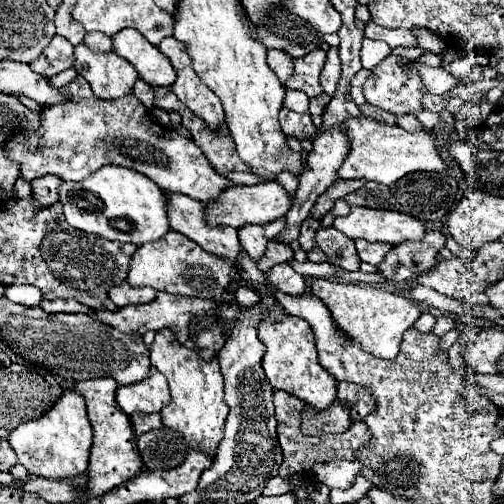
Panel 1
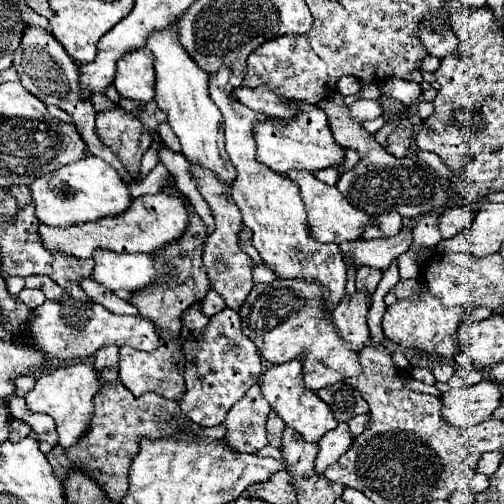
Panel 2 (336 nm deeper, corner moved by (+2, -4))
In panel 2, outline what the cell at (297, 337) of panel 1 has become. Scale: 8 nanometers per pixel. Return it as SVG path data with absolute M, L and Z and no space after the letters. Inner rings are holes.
M291 360L279 366L271 366L269 370L263 372L263 380L261 380L261 394L263 398L271 404L273 412L279 414L279 418L295 428L305 442L317 442L323 434L327 434L329 430L333 430L337 426L337 420L331 412L331 408L311 390L307 390L303 386L303 378L301 378L301 360Z

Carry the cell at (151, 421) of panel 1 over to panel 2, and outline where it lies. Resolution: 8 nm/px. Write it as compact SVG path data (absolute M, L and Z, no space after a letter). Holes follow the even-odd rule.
M113 380L113 382L105 382L101 386L101 390L95 396L95 412L91 416L91 426L89 430L79 438L77 444L69 446L69 448L61 448L55 446L51 452L45 454L45 458L49 460L49 464L53 466L53 474L65 482L65 478L69 476L69 472L73 468L81 470L83 474L87 474L91 480L95 480L105 496L111 502L119 502L119 498L123 498L123 494L127 494L127 478L129 478L129 468L131 462L135 458L135 454L139 452L139 444L143 438L149 440L157 440L163 438L165 434L171 432L171 420L173 418L181 418L191 432L203 436L203 438L225 438L227 436L227 428L223 424L215 426L215 428L201 428L199 424L193 424L179 408L177 402L161 398L157 394L143 394L139 398L131 396L121 380Z

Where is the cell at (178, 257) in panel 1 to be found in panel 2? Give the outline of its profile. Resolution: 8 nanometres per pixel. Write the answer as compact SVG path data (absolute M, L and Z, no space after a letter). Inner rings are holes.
M95 250L95 268L91 278L111 292L133 292L149 286L157 278L153 258L149 254L117 254L111 250Z

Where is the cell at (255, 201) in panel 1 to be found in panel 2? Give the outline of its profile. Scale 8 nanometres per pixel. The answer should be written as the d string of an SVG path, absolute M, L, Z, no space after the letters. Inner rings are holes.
M149 194L131 202L131 206L115 216L101 218L97 222L73 224L73 226L47 226L39 224L41 244L53 254L65 254L73 258L91 258L97 248L109 248L115 252L135 254L135 252L153 252L167 242L173 242L187 228L187 206L177 196L169 194Z

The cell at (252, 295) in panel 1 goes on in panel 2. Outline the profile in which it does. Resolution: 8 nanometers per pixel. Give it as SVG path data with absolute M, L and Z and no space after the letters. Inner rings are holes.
M209 290L207 296L201 300L201 314L213 316L221 308L225 308L225 302L219 298L219 294L215 294L215 290Z

